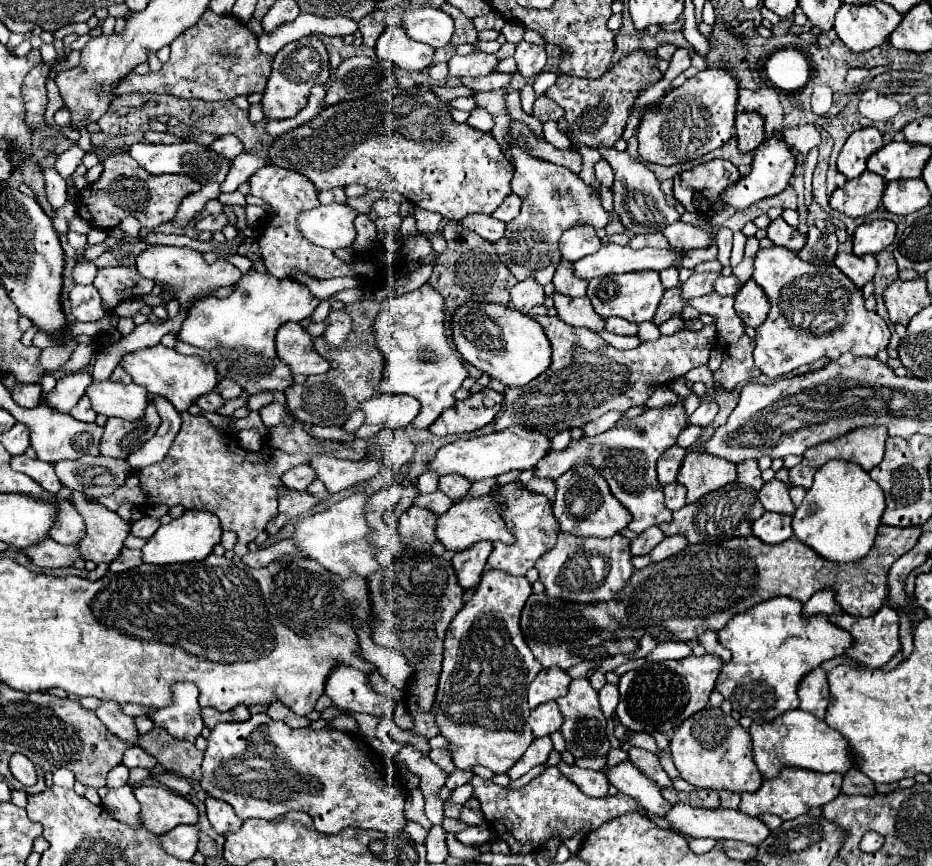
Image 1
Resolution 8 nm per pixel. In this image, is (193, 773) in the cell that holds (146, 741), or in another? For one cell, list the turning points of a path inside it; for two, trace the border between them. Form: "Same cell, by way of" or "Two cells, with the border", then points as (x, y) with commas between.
Same cell, by way of (171, 755)

